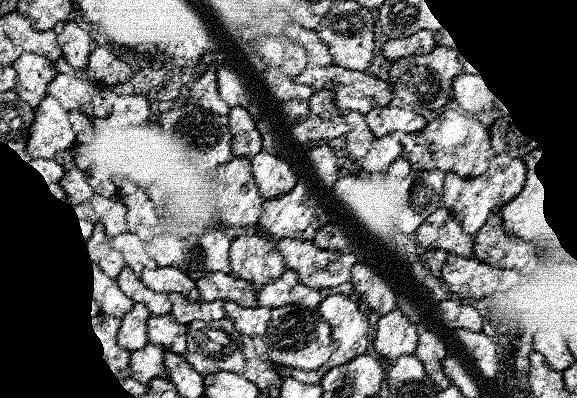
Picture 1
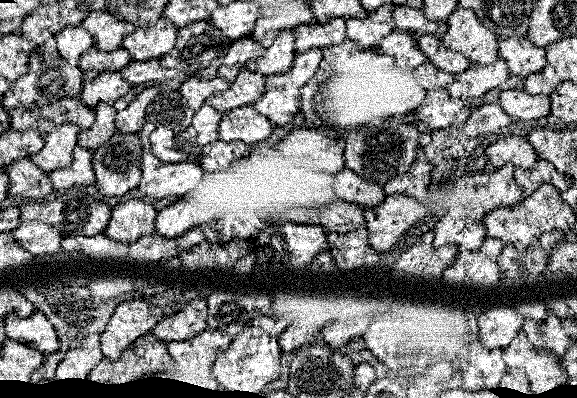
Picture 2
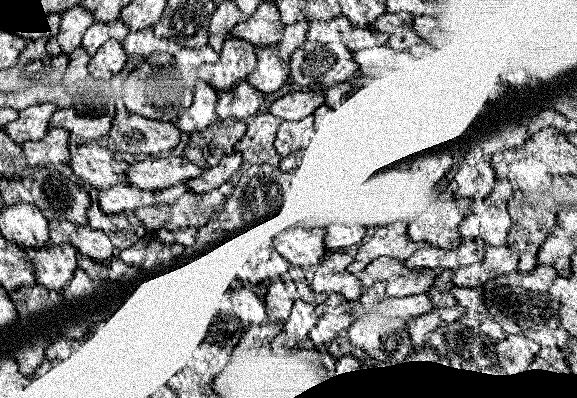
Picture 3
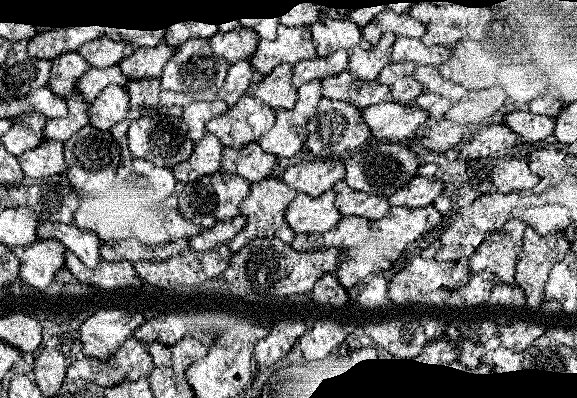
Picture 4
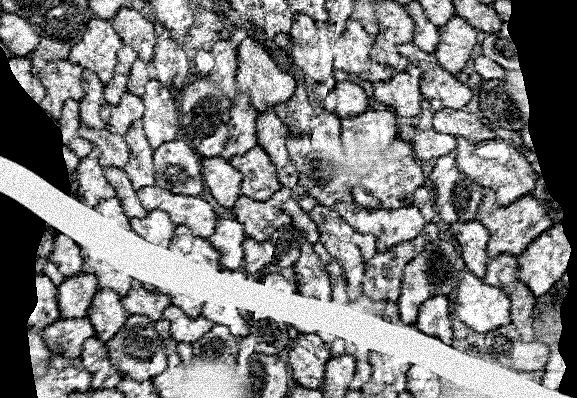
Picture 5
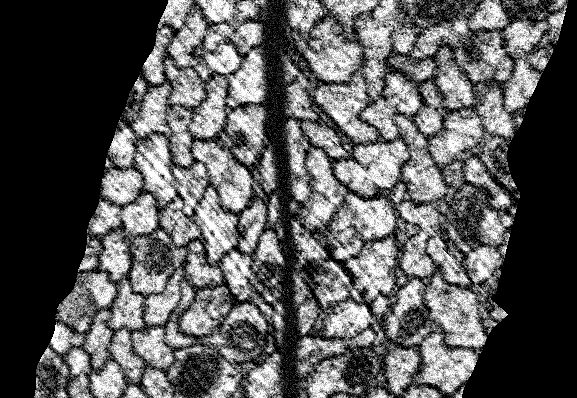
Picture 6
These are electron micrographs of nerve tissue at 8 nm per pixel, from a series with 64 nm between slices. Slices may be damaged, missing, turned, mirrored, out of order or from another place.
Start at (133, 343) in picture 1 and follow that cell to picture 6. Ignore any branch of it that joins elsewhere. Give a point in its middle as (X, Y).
(119, 185)

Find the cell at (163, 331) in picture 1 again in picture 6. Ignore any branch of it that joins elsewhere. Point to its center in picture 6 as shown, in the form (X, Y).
(140, 218)

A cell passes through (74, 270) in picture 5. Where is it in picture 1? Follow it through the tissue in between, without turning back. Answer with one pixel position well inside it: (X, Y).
(109, 295)

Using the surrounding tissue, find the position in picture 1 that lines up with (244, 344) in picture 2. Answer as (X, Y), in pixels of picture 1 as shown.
(446, 156)

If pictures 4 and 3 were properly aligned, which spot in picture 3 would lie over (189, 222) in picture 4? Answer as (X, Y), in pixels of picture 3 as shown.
(194, 169)

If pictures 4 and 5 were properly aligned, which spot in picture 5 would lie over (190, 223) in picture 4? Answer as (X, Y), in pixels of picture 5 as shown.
(299, 249)

